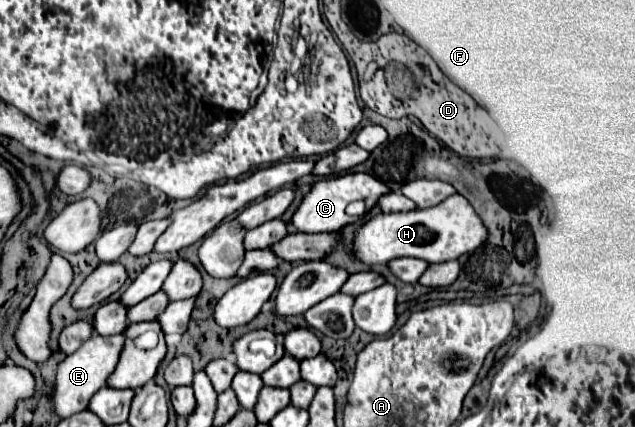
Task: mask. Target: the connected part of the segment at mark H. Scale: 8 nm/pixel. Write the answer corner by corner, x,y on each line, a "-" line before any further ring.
456,193
436,207
374,215
354,231
350,255
364,265
384,265
396,257
416,257
428,263
442,263
474,251
486,241
486,235
488,231
472,205

